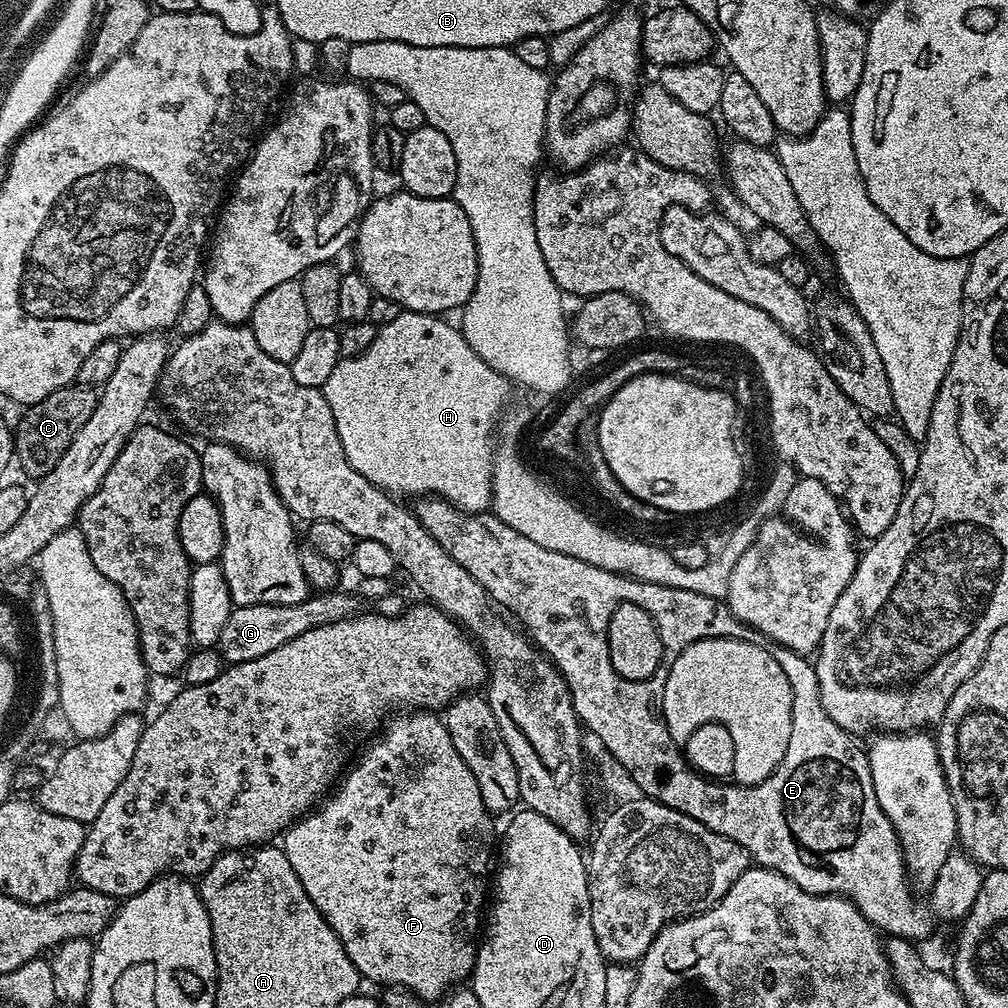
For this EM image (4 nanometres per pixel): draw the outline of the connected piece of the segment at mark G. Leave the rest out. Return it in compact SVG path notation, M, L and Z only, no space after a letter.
M328 590L309 596L294 606L278 606L276 603L262 603L257 606L233 607L230 618L219 638L218 651L225 663L241 664L254 661L278 646L300 637L306 630L330 625L336 621L348 620L359 613L360 602L352 594Z

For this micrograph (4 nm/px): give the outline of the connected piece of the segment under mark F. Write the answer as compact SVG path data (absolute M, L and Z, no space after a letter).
M416 710L411 714L397 716L400 716L397 720L387 721L380 741L373 748L366 749L361 754L360 761L349 772L347 769L343 773L342 779L335 785L331 795L319 807L309 811L308 815L301 816L283 832L282 847L290 866L294 866L294 874L298 874L302 882L302 890L310 894L310 902L314 902L324 921L331 926L334 934L338 934L350 962L354 962L361 977L365 981L373 980L376 984L384 984L383 986L399 986L406 992L413 992L417 998L425 1002L435 1002L453 986L467 981L472 975L472 967L476 961L478 933L482 928L480 907L483 904L485 907L486 904L484 875L488 872L488 863L491 860L493 863L494 860L494 848L492 852L494 816L486 810L482 802L482 793L478 791L478 782L474 774L470 774L470 766L466 766L466 762L462 762L462 754L454 750L454 742L450 742L450 734L443 719L432 710Z

